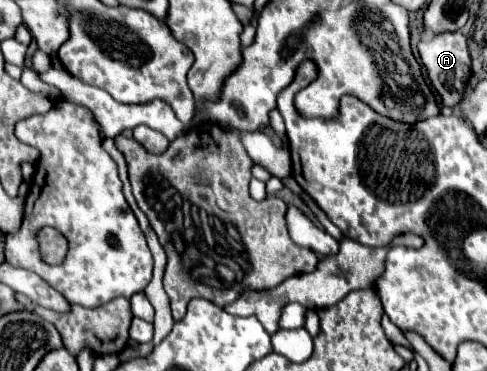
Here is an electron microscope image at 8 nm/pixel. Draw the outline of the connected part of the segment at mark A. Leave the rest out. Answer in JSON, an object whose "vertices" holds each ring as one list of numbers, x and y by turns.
{"vertices":[[458,30,458,32,436,34,434,38,422,40,418,44,418,54,420,54,422,64,426,66,432,88,442,98,442,106,456,106,462,100,466,82,470,78,470,72,468,72,468,46,466,46,464,34]]}

